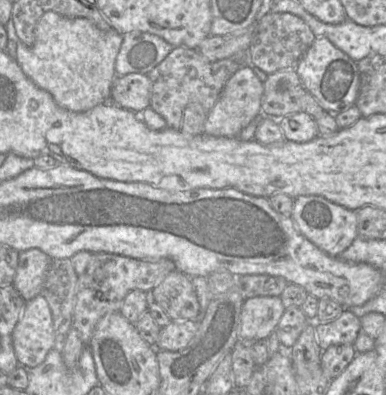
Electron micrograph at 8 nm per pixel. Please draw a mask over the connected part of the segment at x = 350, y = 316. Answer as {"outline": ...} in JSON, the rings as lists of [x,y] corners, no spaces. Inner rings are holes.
{"outline":[[[344,309],[342,313],[332,321],[310,321],[314,321],[316,337],[323,351],[332,345],[353,345],[361,330],[360,318],[349,309]]]}

